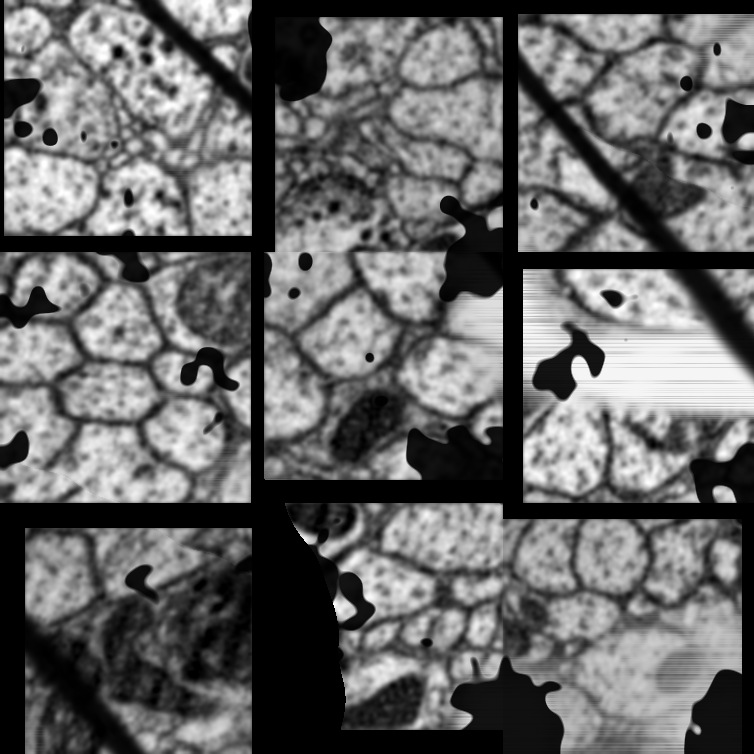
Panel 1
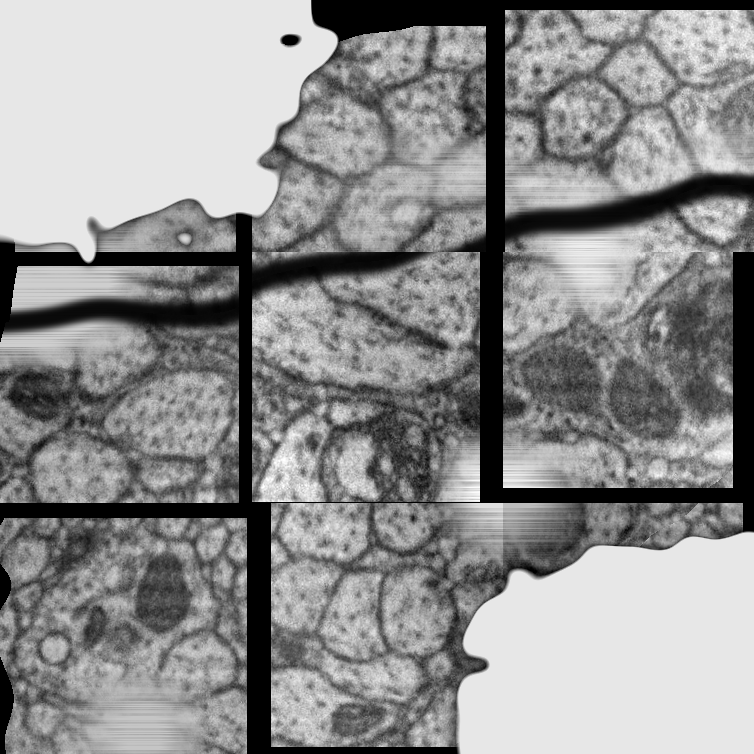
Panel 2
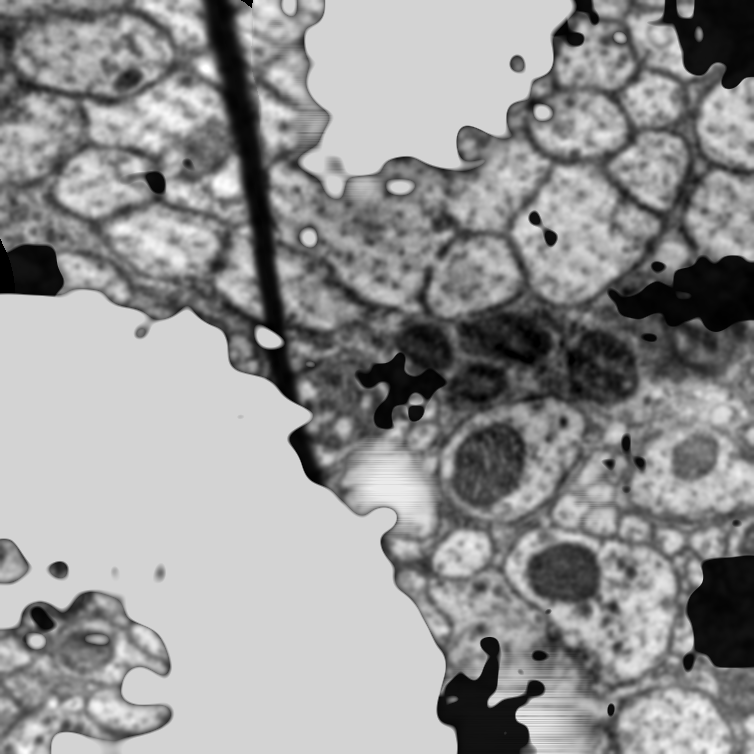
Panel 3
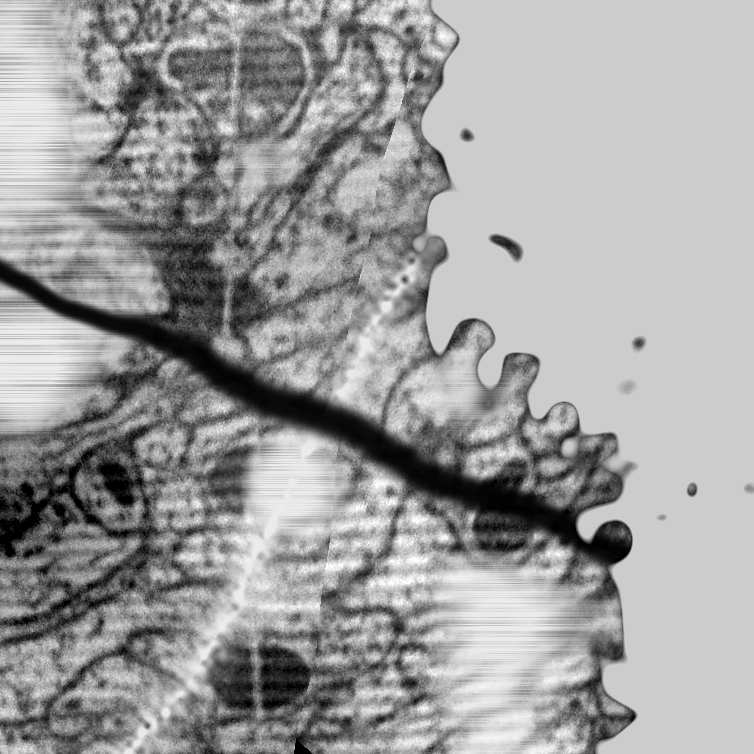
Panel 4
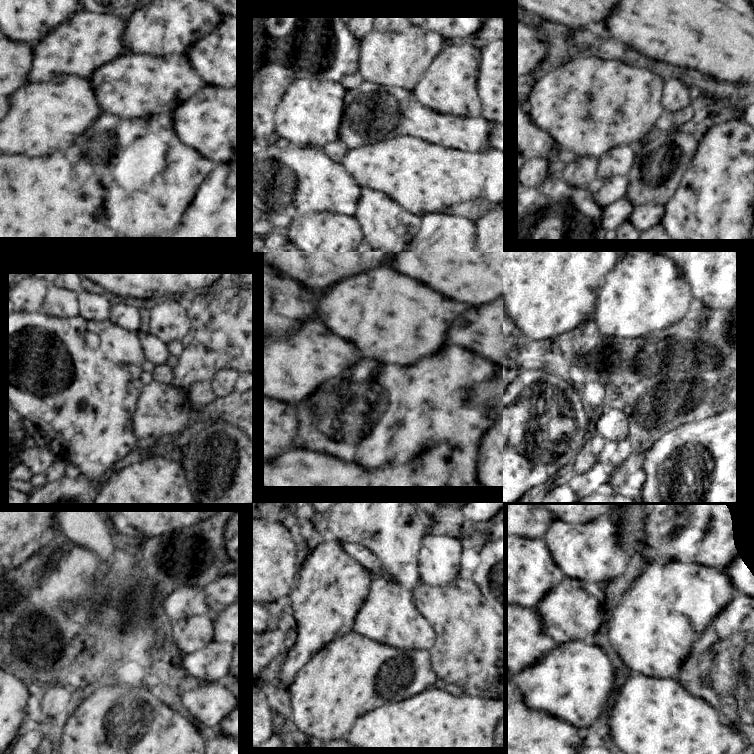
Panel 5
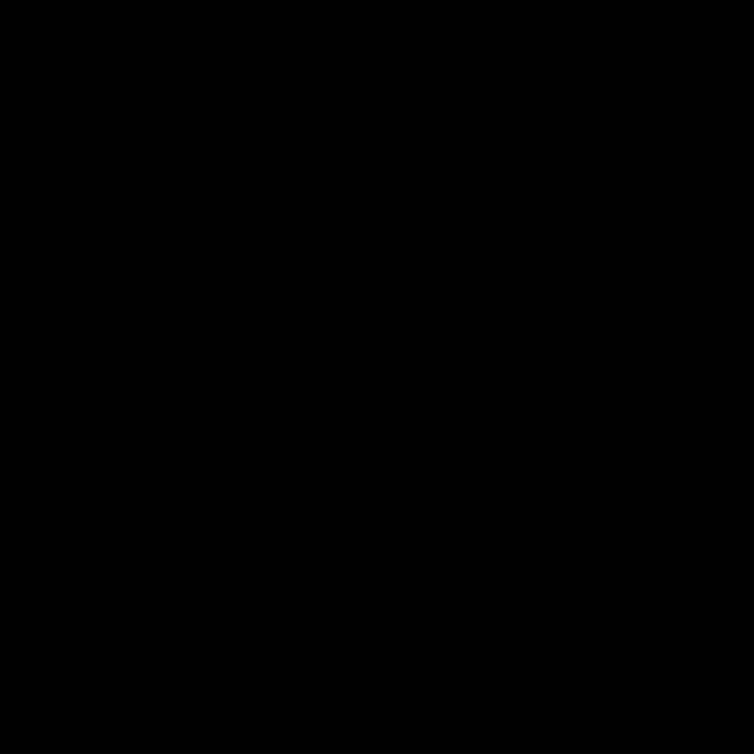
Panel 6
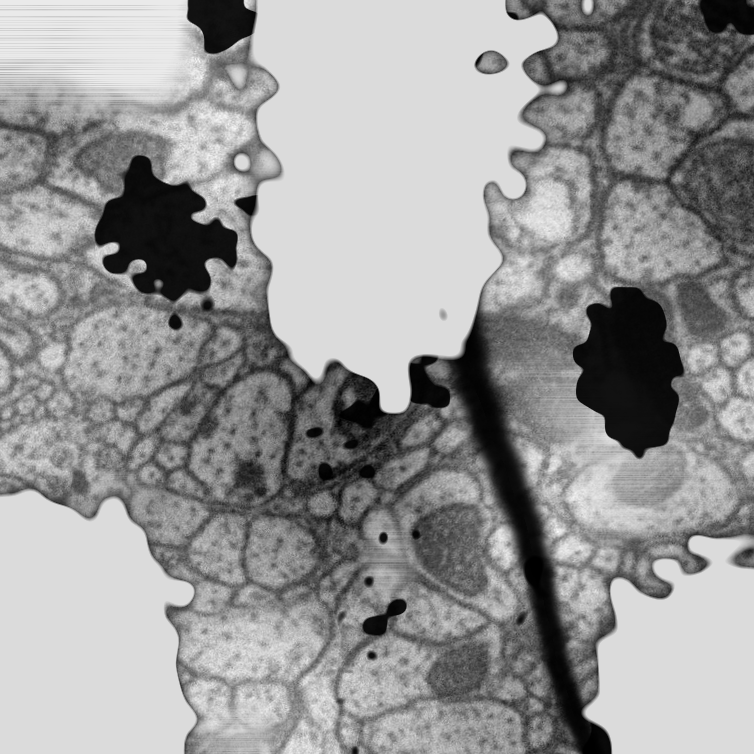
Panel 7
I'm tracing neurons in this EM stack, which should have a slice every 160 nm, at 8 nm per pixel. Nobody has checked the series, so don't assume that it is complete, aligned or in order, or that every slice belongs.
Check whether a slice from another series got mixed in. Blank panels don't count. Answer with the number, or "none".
4

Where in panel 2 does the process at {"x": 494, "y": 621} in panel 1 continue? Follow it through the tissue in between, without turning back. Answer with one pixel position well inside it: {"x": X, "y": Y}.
{"x": 205, "y": 493}

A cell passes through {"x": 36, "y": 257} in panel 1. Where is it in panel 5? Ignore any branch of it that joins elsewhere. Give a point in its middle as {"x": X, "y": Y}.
{"x": 180, "y": 16}

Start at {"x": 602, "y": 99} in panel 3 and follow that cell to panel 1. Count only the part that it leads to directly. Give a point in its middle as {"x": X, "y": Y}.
{"x": 104, "y": 391}

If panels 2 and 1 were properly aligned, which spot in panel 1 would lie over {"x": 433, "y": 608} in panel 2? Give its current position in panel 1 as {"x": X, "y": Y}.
{"x": 620, "y": 543}

